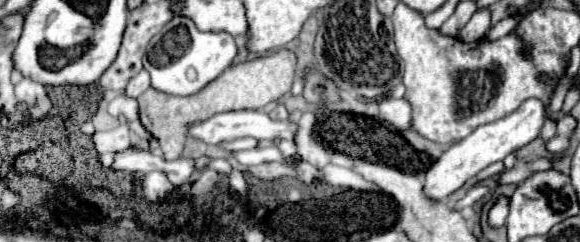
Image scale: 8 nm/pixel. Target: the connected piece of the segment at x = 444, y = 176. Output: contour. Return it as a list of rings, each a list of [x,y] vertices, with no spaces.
[[[527,99],[521,103],[521,107],[507,117],[485,123],[473,131],[473,135],[465,137],[463,141],[449,147],[429,169],[427,169],[427,181],[425,181],[425,195],[431,199],[447,199],[453,191],[463,187],[465,181],[475,177],[479,171],[489,167],[495,161],[503,161],[509,153],[515,153],[517,149],[525,147],[527,143],[535,141],[539,137],[539,131],[545,123],[545,111],[547,105],[541,99]]]

